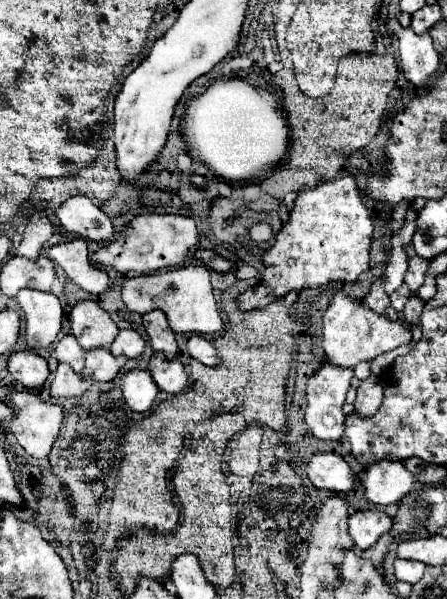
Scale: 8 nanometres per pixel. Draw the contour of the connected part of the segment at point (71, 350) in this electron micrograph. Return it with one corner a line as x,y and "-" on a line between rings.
66,334
54,348
54,354
58,358
58,362
66,362
70,364
78,374
84,370
84,350
80,348
80,344
76,342
76,338
72,334

